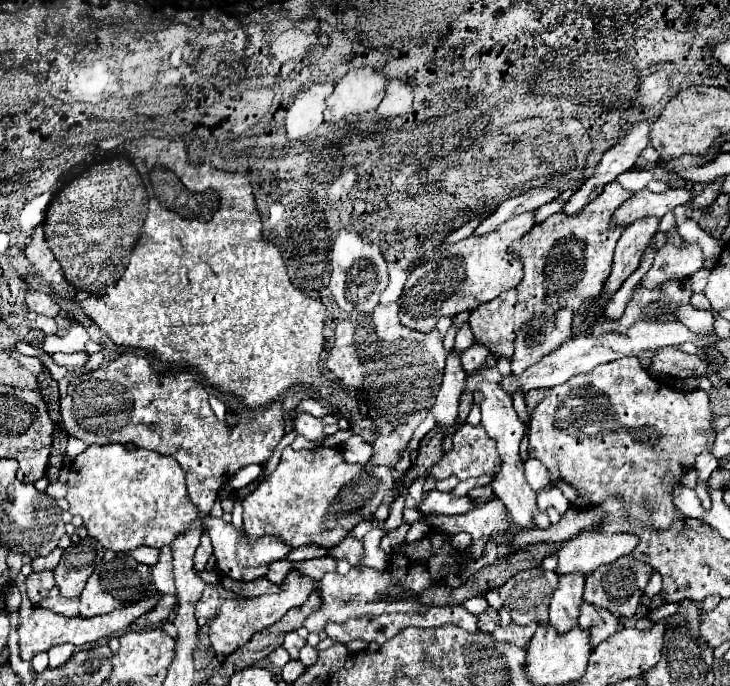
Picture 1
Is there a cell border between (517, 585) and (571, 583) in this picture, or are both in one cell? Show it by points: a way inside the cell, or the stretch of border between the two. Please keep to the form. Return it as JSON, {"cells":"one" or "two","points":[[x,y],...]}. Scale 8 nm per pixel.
{"cells":"two","points":[[549,625],[550,602],[553,600],[555,589],[558,587],[559,576]]}

